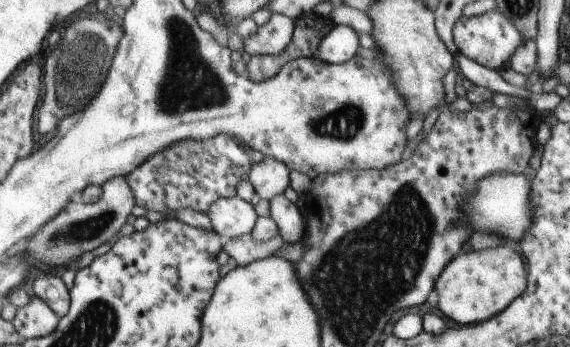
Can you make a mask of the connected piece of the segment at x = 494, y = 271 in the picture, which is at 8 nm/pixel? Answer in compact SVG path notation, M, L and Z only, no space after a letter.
M501 245L500 247L487 247L483 250L468 250L464 252L464 254L460 254L460 256L456 256L454 259L451 260L451 262L443 269L443 272L439 275L439 278L436 280L435 283L435 291L434 291L434 297L437 298L437 302L434 302L438 309L440 309L440 312L442 312L442 315L446 316L446 318L450 318L452 322L456 322L456 324L460 324L462 326L469 326L469 325L476 325L482 322L485 322L486 320L489 320L490 318L493 318L494 316L497 316L500 314L500 312L503 312L518 296L521 296L524 293L524 290L527 288L527 274L526 270L524 270L523 262L520 258L520 254L514 252L510 246L504 246Z

